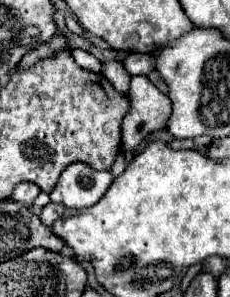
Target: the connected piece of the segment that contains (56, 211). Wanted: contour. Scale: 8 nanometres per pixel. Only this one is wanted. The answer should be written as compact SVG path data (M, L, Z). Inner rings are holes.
M48 203L48 205L42 209L40 219L42 219L42 223L44 223L46 227L52 227L52 223L54 223L56 219L60 219L60 217L64 215L64 211L66 211L66 207L64 207L64 205L58 205L58 203Z

